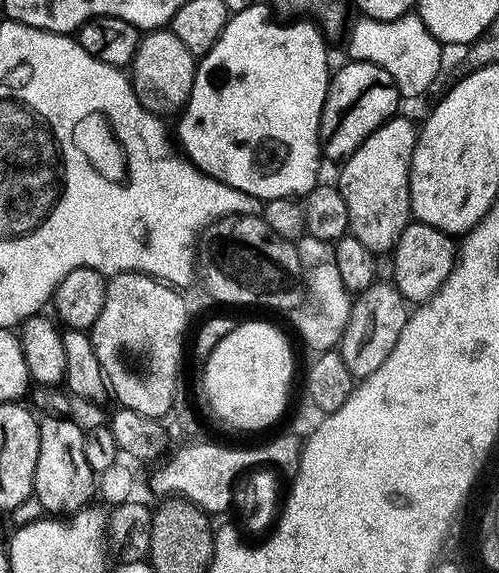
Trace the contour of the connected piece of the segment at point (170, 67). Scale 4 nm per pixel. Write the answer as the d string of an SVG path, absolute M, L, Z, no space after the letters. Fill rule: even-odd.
M172 30L145 33L128 72L140 106L159 118L177 117L190 101L198 65L199 61L190 53L188 46L184 46Z

